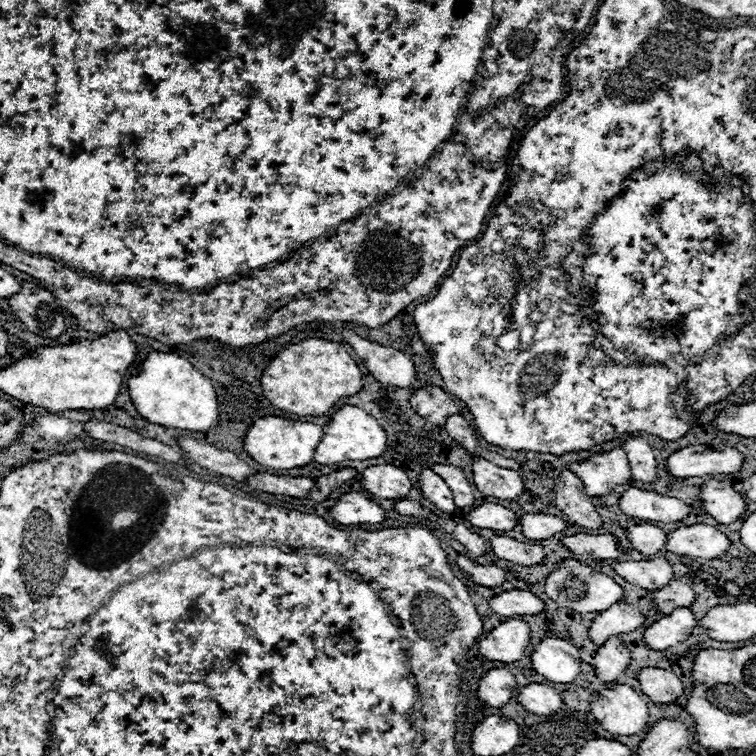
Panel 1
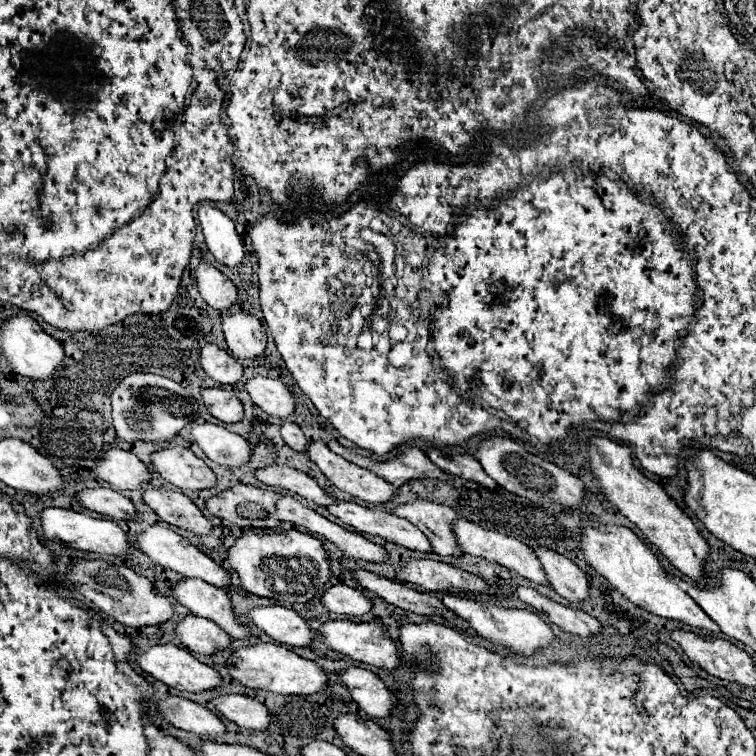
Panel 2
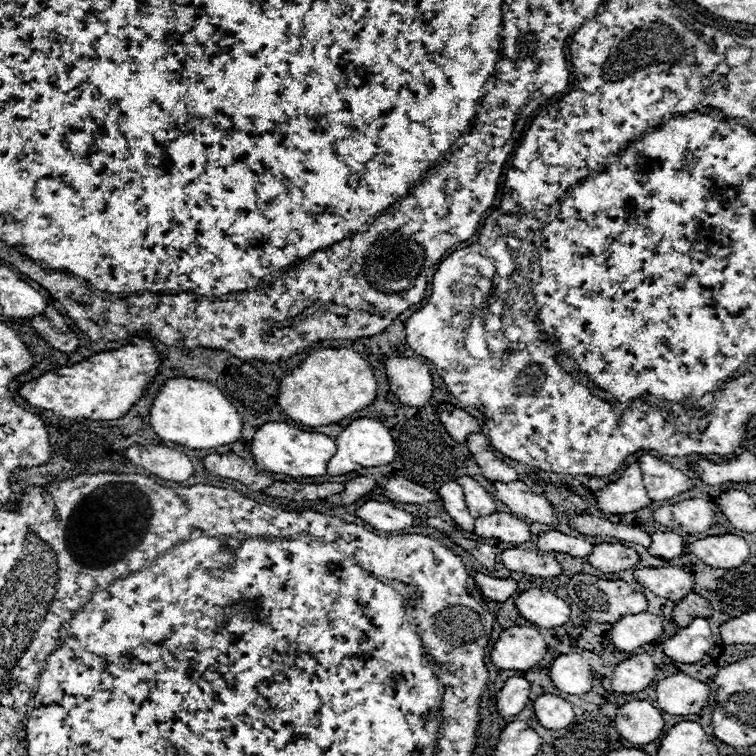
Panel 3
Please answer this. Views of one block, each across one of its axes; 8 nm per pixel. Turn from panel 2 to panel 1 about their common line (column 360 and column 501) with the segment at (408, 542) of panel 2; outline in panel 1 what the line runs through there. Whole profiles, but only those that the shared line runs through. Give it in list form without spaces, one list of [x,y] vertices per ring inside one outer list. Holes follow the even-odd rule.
[[[484,502],[482,506],[474,508],[468,514],[468,520],[476,528],[488,528],[488,530],[498,530],[498,532],[514,530],[514,526],[518,524],[518,518],[512,510],[492,504],[492,502]]]

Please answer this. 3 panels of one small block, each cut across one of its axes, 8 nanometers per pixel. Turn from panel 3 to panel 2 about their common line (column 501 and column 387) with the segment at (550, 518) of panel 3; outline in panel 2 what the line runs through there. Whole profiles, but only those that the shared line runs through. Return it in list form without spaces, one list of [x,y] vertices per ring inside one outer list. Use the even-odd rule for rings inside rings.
[[[316,440],[306,448],[308,458],[322,470],[322,474],[340,490],[366,500],[374,504],[382,504],[392,500],[392,496],[398,492],[396,486],[386,482],[384,478],[378,478],[378,474],[360,468],[342,456],[330,452],[330,448]]]

